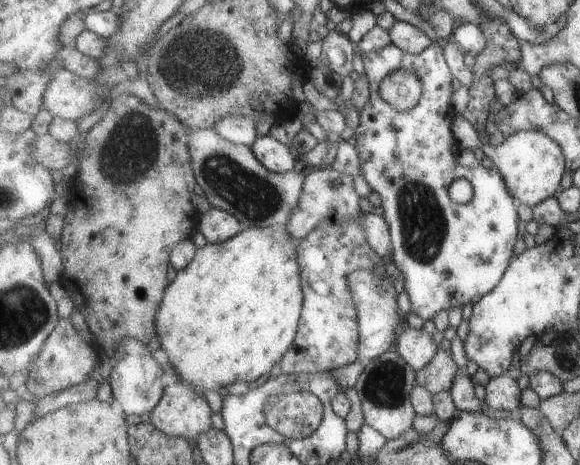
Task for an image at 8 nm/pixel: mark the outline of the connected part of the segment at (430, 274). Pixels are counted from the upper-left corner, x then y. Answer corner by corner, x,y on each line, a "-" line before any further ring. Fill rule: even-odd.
392,43
383,50
363,52
366,74
370,79
369,102
361,111
361,122
356,129
357,150
362,158
363,177
374,191
382,197
384,217
390,222
393,235
395,265
405,276
406,291
412,301
412,311
424,321
434,321
440,312
454,307
477,304
488,293
494,291
504,279
514,255
514,247
520,239
520,202
508,187
504,174
494,167
487,169
482,164
467,167
458,163
448,147
448,139
454,139
452,131
457,115
452,98
454,73
446,59
444,47
432,44
421,54
411,54
-
408,70
417,73
424,84
424,93
418,107
401,112
388,103
381,94
384,79
393,71
-
434,147
442,147
442,153
434,157
-
460,178
470,179
476,186
475,198
462,205
451,196
451,187

